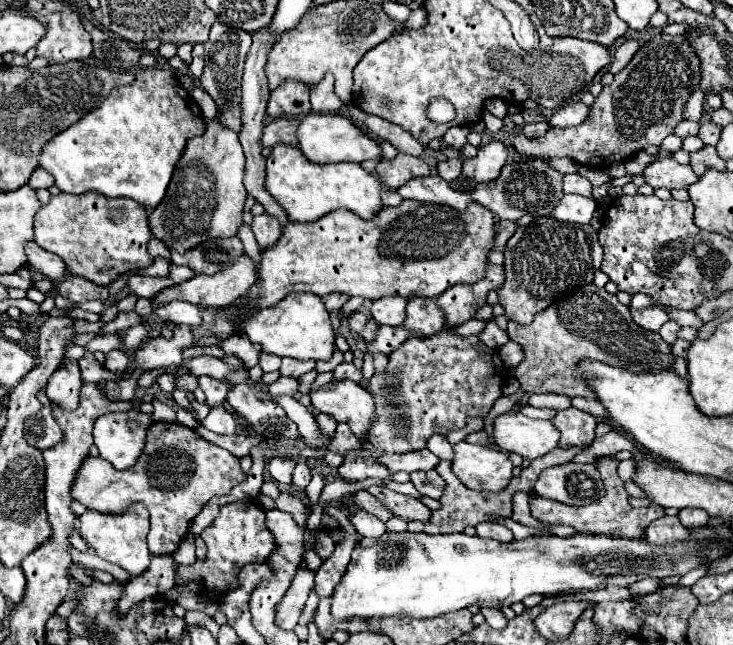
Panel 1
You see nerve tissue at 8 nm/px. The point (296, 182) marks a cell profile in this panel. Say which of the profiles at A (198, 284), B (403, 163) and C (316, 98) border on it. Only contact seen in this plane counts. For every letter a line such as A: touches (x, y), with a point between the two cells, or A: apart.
A: apart
B: touches (380, 179)
C: apart

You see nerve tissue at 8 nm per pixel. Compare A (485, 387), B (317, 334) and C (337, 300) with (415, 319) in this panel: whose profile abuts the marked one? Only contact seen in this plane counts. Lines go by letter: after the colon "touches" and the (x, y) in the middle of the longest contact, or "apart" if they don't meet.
A: touches (428, 335)
B: apart
C: apart

